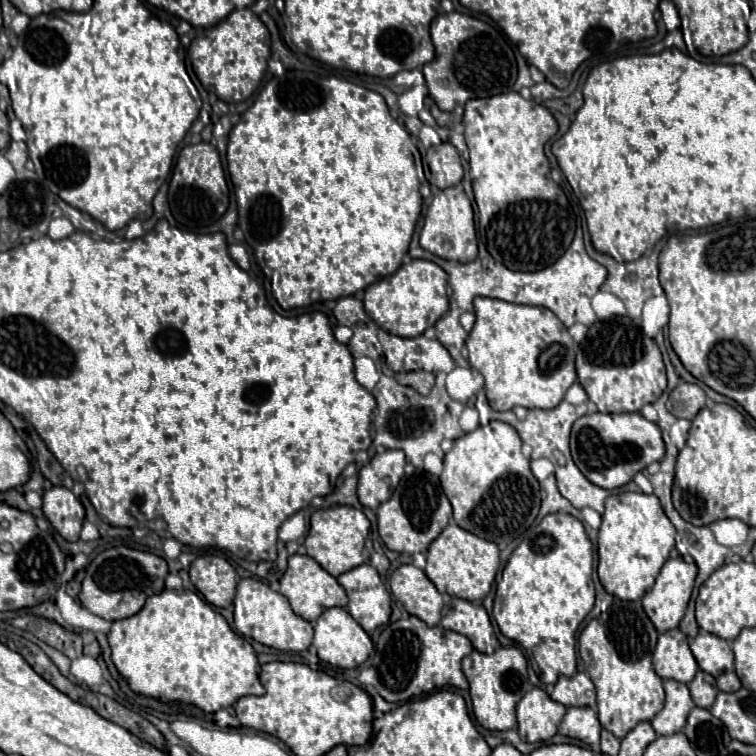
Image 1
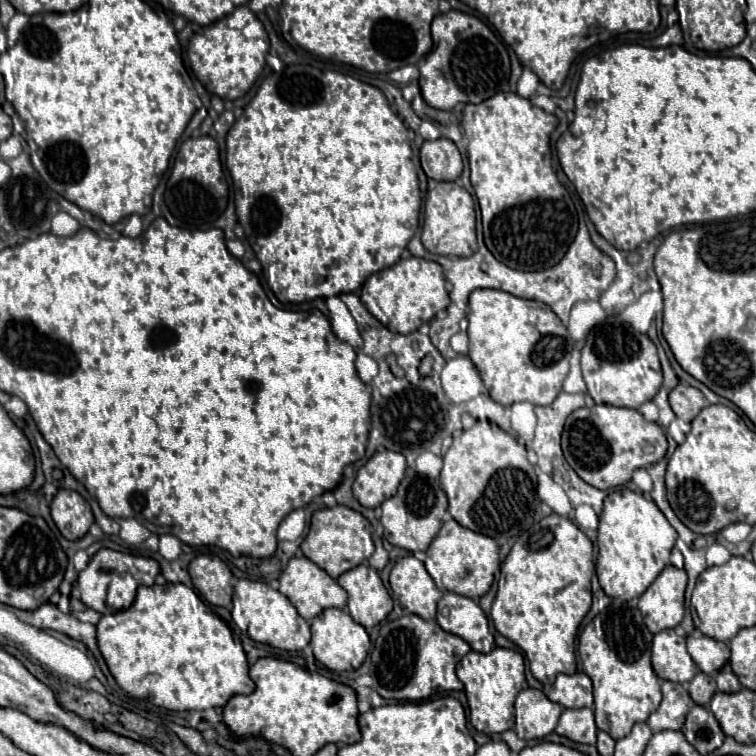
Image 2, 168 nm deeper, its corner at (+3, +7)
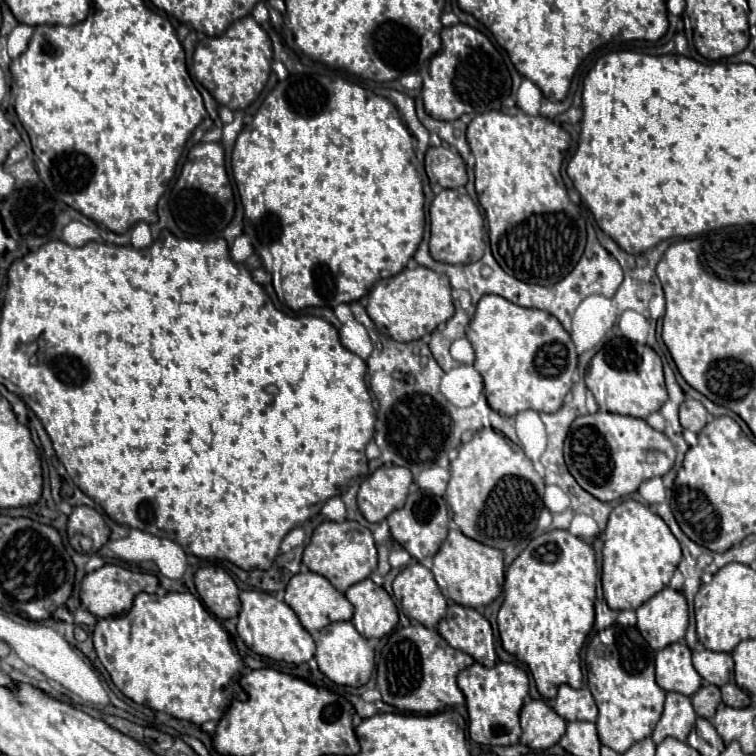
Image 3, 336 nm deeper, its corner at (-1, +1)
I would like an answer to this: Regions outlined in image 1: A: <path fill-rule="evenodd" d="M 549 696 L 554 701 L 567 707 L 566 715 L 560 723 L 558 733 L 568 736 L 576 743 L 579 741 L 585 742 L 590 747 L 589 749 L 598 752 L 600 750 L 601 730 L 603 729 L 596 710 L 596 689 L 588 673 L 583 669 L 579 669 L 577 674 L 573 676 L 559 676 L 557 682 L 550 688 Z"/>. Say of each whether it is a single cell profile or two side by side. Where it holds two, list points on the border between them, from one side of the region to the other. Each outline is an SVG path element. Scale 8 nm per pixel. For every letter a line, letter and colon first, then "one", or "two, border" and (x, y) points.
A: two, border (567, 708), (590, 705), (595, 709)

